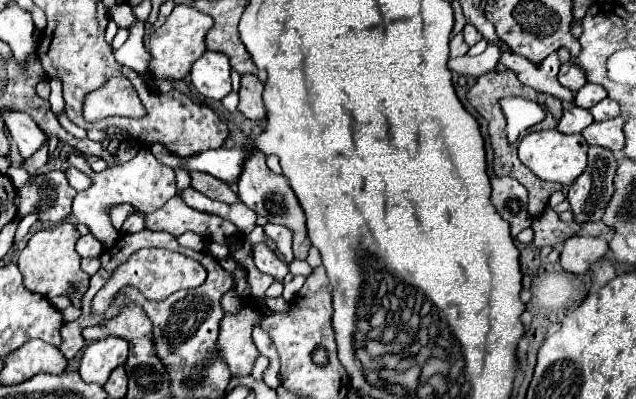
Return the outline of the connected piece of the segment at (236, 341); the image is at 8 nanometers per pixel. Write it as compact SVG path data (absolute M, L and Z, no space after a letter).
M245 301L245 307L237 315L227 313L221 321L217 343L219 343L221 359L229 365L231 375L235 377L249 375L255 363L255 357L259 355L251 339L253 323L259 317L261 317L259 309L255 309L249 301Z

